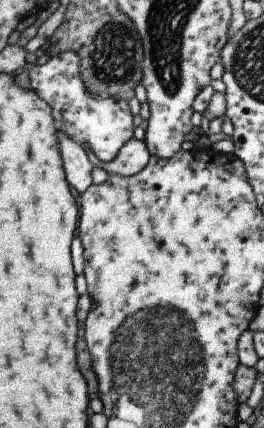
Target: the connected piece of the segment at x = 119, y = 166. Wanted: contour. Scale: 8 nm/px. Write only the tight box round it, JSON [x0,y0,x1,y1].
[80,138,150,176]

